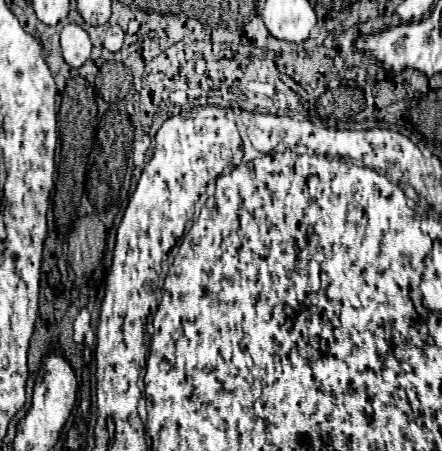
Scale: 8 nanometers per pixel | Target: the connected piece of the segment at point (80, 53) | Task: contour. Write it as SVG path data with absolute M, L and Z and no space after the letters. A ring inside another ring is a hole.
M75 23L65 25L61 31L61 51L63 51L65 63L79 69L89 59L89 53L91 53L91 41L87 31L83 31Z

